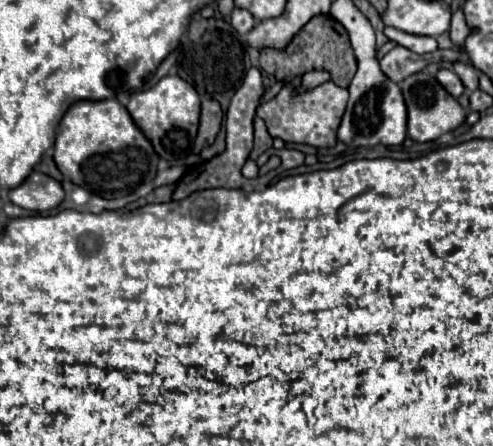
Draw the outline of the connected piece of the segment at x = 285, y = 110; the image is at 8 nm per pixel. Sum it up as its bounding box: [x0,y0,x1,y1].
[257,78,349,148]

